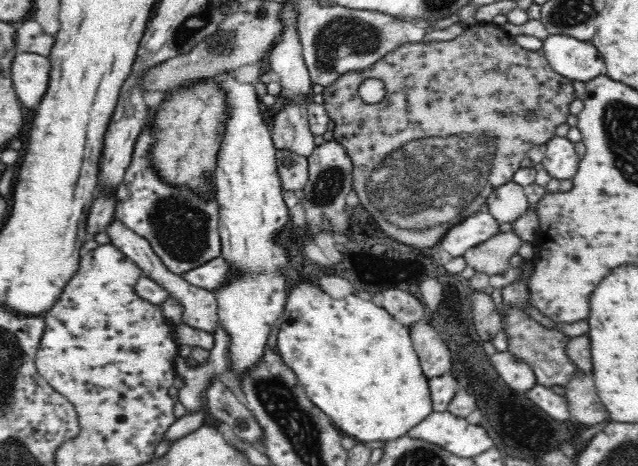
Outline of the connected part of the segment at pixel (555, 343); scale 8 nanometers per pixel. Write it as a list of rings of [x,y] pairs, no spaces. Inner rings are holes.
[[[524,261],[521,265],[524,269],[522,281],[517,284],[508,284],[501,282],[500,285],[504,286],[502,290],[503,303],[506,305],[506,318],[501,317],[502,327],[506,327],[506,333],[509,338],[508,352],[515,355],[518,360],[525,361],[535,373],[537,377],[537,384],[545,387],[557,386],[564,387],[571,382],[574,374],[579,370],[578,366],[567,356],[566,347],[570,340],[567,335],[552,327],[544,327],[537,323],[531,317],[528,317],[522,311],[519,311],[519,306],[528,306],[526,301],[527,278],[533,270],[532,261]],[[524,265],[524,266],[523,266]],[[513,304],[513,305],[511,305]]]

